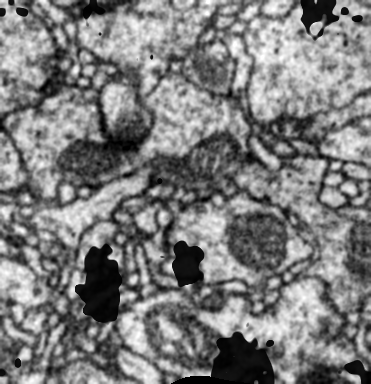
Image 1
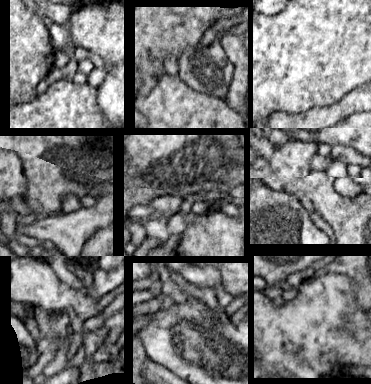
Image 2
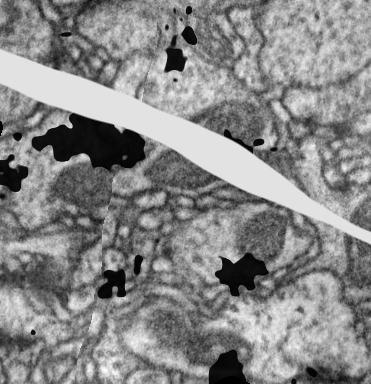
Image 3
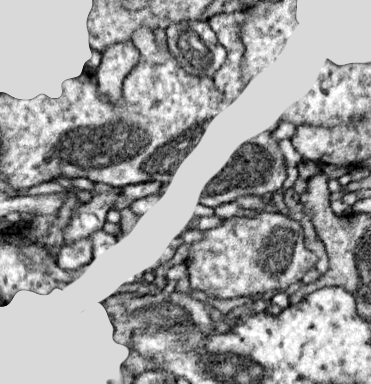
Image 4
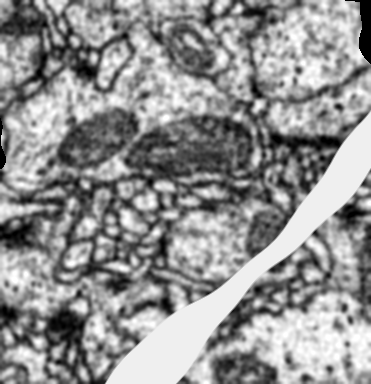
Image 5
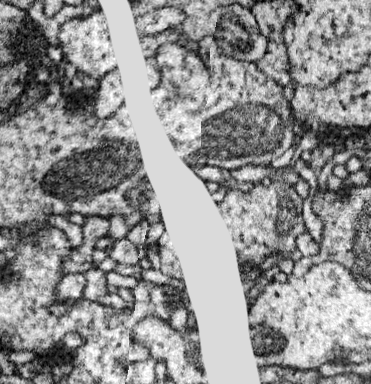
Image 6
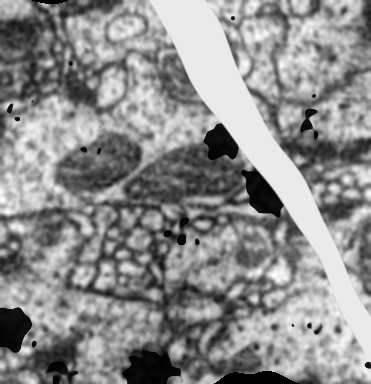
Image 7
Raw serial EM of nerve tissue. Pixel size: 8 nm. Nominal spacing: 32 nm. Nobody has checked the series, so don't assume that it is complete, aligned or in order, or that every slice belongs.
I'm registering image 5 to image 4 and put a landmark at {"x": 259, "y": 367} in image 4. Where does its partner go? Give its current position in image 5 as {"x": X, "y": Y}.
{"x": 261, "y": 367}

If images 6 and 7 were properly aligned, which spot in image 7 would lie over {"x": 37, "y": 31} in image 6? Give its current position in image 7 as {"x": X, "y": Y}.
{"x": 42, "y": 22}

